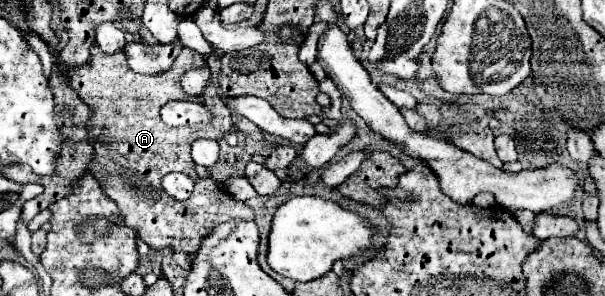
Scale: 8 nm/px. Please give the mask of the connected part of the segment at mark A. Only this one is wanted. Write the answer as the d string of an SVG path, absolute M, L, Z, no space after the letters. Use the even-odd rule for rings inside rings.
M92 46L92 62L68 70L70 86L96 114L96 118L92 118L88 124L88 130L94 134L90 138L96 140L96 154L90 166L90 174L98 180L108 198L118 204L124 222L138 232L140 240L144 240L154 250L172 248L188 256L194 256L200 250L200 244L214 230L214 226L232 219L255 219L251 208L224 194L224 190L214 188L210 180L196 182L194 192L186 202L170 198L162 188L162 178L170 172L184 172L190 178L196 178L194 160L190 156L190 144L196 138L220 140L232 128L230 110L220 100L214 84L206 88L206 96L189 96L182 90L180 80L188 68L194 66L206 66L206 60L194 50L182 50L172 70L160 76L144 76L128 68L124 54L112 56L104 54L98 46ZM171 100L208 104L210 110L216 112L216 120L198 128L170 128L160 120L160 108Z

